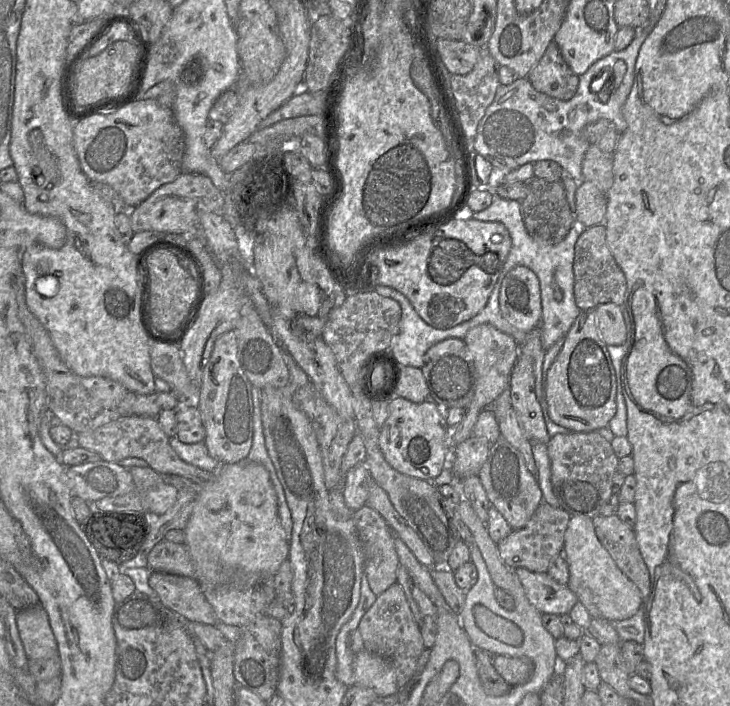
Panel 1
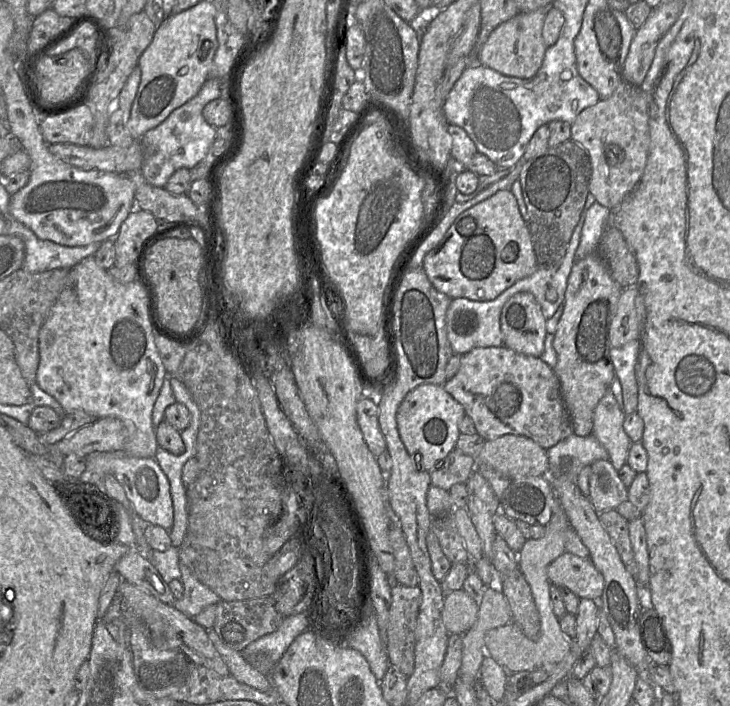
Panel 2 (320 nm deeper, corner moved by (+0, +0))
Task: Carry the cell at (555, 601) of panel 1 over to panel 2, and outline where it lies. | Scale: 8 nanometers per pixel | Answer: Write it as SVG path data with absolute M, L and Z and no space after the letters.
M565 552L548 566L551 585L567 588L580 599L598 601L604 589L604 577L590 558Z

